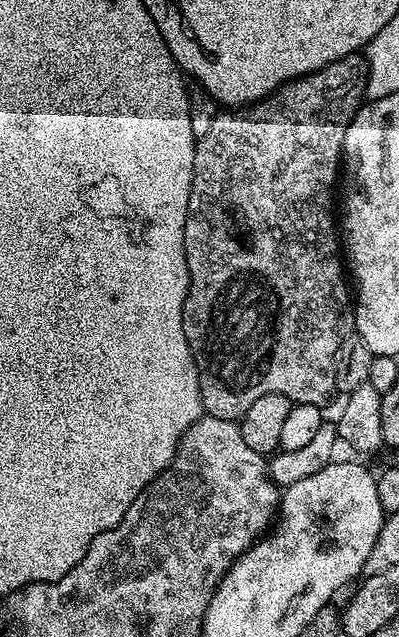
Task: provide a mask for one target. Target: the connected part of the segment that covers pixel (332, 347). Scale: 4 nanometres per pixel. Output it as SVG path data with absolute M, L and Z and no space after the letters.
M355 55L345 57L336 63L332 63L328 67L324 67L319 73L309 73L303 77L298 77L294 81L290 81L287 85L281 85L275 93L265 97L262 101L255 101L249 107L238 107L233 111L222 111L216 119L212 119L212 128L207 133L201 134L197 138L194 146L194 174L192 175L192 191L188 199L188 215L184 223L184 255L188 263L188 275L190 276L190 290L186 296L184 303L184 311L182 312L182 322L184 323L184 339L188 339L188 347L194 356L194 362L198 368L198 382L200 383L200 395L202 396L202 408L211 417L219 417L220 419L228 419L229 421L238 421L248 411L248 407L252 407L252 403L256 403L256 399L261 399L264 395L272 395L279 393L287 397L291 403L296 405L316 405L325 406L325 401L330 396L335 396L336 390L334 380L336 379L336 351L340 351L340 343L344 343L347 337L351 336L354 329L354 307L352 304L352 289L348 284L348 273L344 268L344 257L340 252L340 233L336 228L336 189L334 193L334 184L340 181L340 166L343 164L342 148L344 147L344 135L348 131L348 127L352 123L352 119L358 114L358 110L364 104L366 97L366 68L365 60L361 56Z

